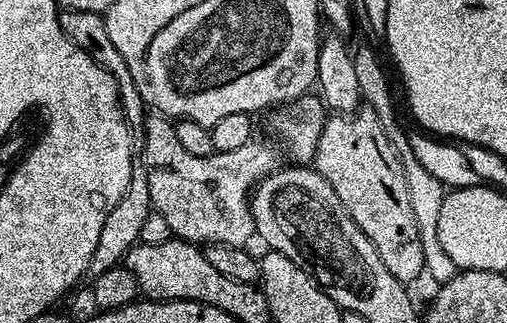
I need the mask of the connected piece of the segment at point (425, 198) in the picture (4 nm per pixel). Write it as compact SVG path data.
M364 46L360 51L355 51L352 63L354 72L358 76L358 88L360 97L378 116L390 144L396 149L396 154L400 158L400 163L406 176L406 188L410 192L410 208L414 208L414 220L418 220L418 232L422 240L422 256L424 257L424 268L427 277L432 277L436 284L443 284L453 278L458 272L454 260L446 256L446 248L442 248L442 240L438 240L438 212L442 212L442 200L446 193L446 187L443 183L436 186L439 182L436 179L432 182L434 176L422 168L418 162L414 151L408 143L408 134L406 130L400 127L400 122L396 119L396 106L392 103L392 86L388 83L388 74L384 71L382 63L376 59L376 54L370 47Z

